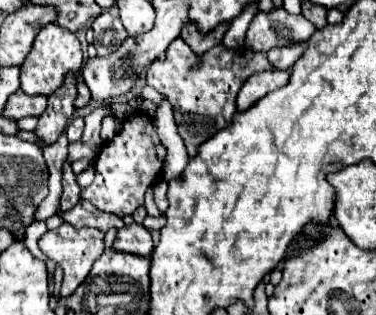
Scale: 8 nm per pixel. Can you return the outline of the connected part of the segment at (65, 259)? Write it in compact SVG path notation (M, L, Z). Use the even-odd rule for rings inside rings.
M62 224L56 230L48 230L40 240L38 240L40 250L54 260L62 270L64 270L64 278L62 278L62 288L60 288L60 296L70 296L82 282L84 278L90 274L92 264L100 258L100 254L104 252L104 232L100 232L98 228L74 228L70 224Z

